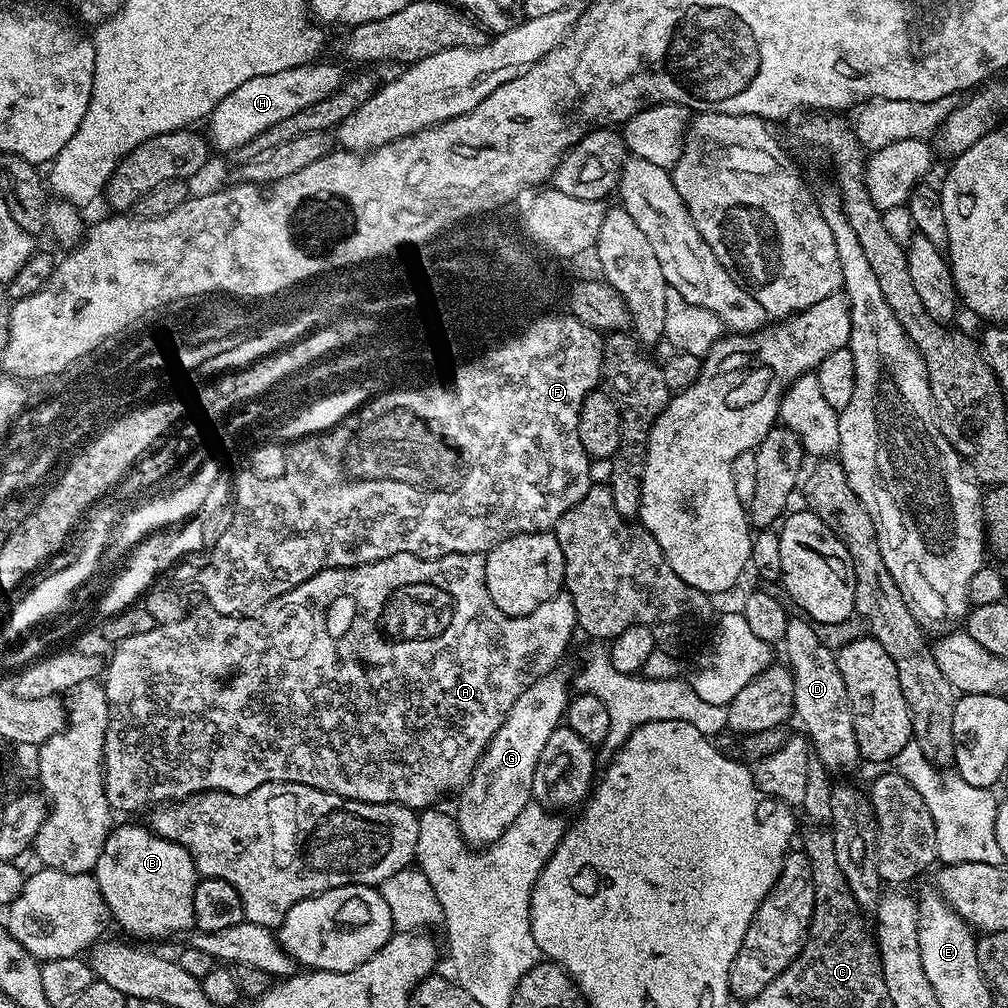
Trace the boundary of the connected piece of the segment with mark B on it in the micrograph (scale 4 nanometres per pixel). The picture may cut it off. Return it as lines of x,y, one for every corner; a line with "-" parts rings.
140,824
113,827
112,833
106,838
106,846
102,846
102,854
98,854
94,875
98,890
102,890
102,898
106,898
112,920
120,923
130,935
137,936
132,937
137,941
164,940
179,932
191,933
194,928
194,890
198,873
188,849
156,835
151,828

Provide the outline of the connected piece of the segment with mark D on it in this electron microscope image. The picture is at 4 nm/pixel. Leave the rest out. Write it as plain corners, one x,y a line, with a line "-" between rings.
789,619
782,641
783,659
792,672
794,682
794,716
804,723
803,731
810,741
811,751
820,759
824,769
832,774
848,772
855,764
859,765
861,759
846,682
842,682
842,670
838,670
836,652
822,645
810,620
799,619

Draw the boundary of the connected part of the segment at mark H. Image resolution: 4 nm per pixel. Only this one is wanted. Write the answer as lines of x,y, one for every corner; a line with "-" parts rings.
313,62
303,64
290,70
282,70
278,74
262,74
258,78
250,78
238,86
238,90
230,90
222,102
207,117
207,139
211,147
220,152
235,153
236,149
246,146
258,134
270,130
270,126
278,126
282,118
290,118
290,114
298,114
298,110
306,110
306,106
322,102
333,96
344,83
345,73
340,73
336,64
320,64

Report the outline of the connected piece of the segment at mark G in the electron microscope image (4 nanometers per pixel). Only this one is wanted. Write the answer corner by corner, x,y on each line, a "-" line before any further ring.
549,671
547,676
518,694
518,702
510,706
510,714
506,714
502,726
498,726
494,738
486,746
468,784
460,789
454,824
467,845
494,843
533,799
534,770
542,758
546,738
550,738
555,728
561,727
570,699
570,676
560,671

